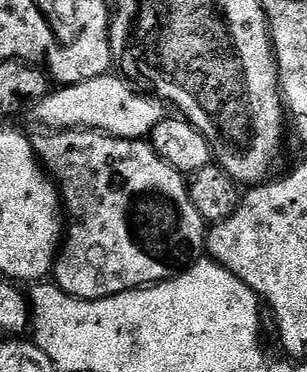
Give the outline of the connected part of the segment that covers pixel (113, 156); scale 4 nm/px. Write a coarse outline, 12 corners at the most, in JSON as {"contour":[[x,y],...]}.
{"contour":[[40,130],[66,235],[54,283],[101,300],[205,251],[147,139]]}

